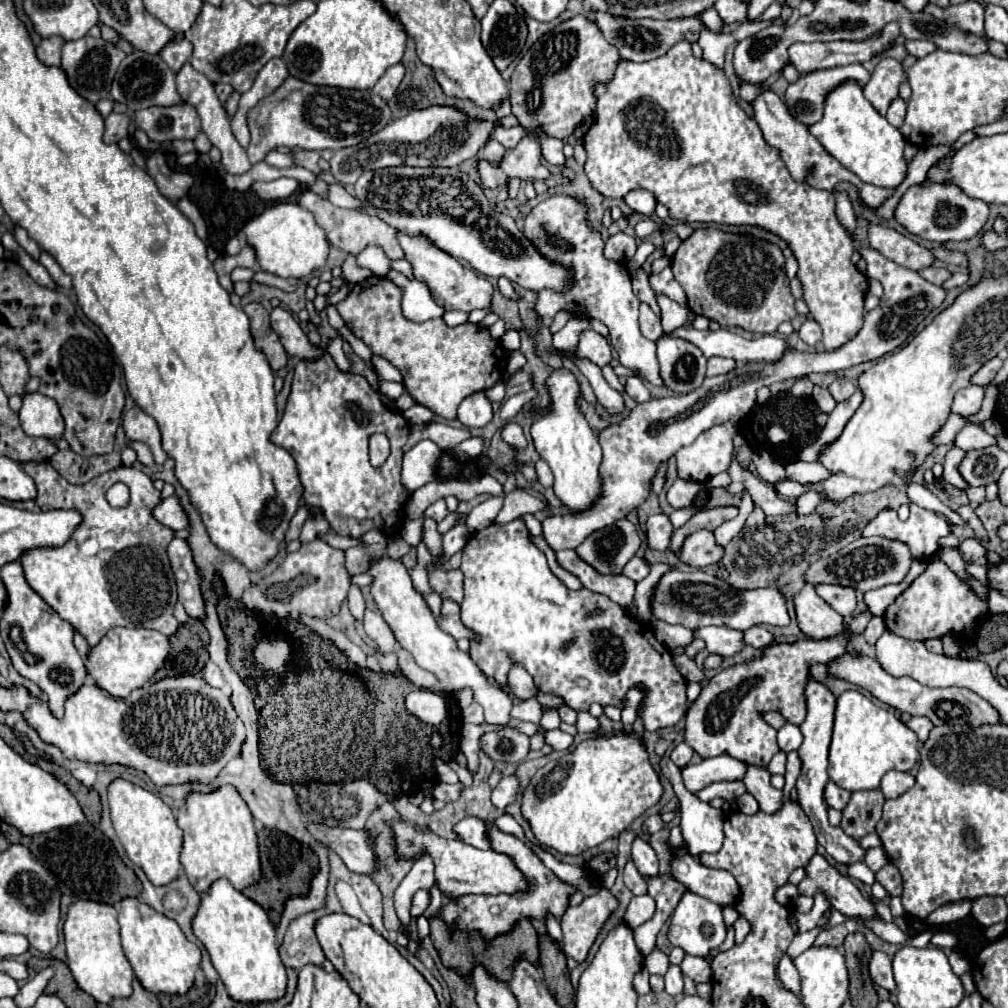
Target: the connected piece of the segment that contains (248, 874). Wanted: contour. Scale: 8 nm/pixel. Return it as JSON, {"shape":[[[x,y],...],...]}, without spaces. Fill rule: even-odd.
{"shape":[[[233,785],[211,793],[189,793],[177,811],[177,825],[183,829],[181,865],[197,893],[205,893],[221,877],[227,877],[239,891],[259,881],[259,849],[251,811]]]}

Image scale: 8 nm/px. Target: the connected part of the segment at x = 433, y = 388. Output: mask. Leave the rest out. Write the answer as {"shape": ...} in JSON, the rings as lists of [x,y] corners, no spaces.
{"shape":[[[369,277],[357,283],[347,299],[337,303],[337,311],[375,355],[385,357],[401,371],[403,385],[415,403],[427,405],[445,419],[455,419],[457,407],[465,397],[493,387],[505,373],[507,351],[499,345],[499,339],[491,337],[489,327],[479,327],[477,323],[449,327],[443,319],[413,323],[401,313],[401,289],[387,277]]]}

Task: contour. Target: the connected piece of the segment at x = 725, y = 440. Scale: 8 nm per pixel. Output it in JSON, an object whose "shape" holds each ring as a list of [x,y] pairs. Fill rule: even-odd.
{"shape":[[[723,423],[723,425],[715,425],[709,431],[703,431],[689,447],[683,447],[677,451],[675,459],[677,459],[677,471],[681,479],[689,479],[689,481],[697,481],[703,483],[709,477],[727,471],[729,463],[731,463],[731,451],[733,451],[733,433],[735,433],[735,423]]]}

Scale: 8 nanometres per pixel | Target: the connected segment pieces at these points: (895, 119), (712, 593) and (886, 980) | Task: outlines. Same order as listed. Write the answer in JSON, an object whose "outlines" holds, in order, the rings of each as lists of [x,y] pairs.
{"outlines":[[[[897,97],[893,103],[891,103],[891,107],[889,107],[889,111],[887,111],[887,121],[893,125],[893,127],[901,127],[901,123],[905,121],[905,101],[901,99],[901,97]]],[[[677,569],[665,573],[663,579],[659,581],[653,597],[653,613],[665,623],[683,625],[687,629],[723,625],[723,627],[745,631],[749,627],[763,625],[763,623],[785,627],[791,621],[787,613],[787,597],[775,585],[769,585],[763,589],[737,591],[735,587],[729,587],[729,583],[705,571],[683,573]]],[[[875,951],[873,957],[871,957],[871,963],[869,963],[869,971],[871,971],[871,977],[877,985],[885,987],[887,991],[895,991],[895,979],[893,979],[893,963],[891,963],[891,957],[883,951]]]]}

